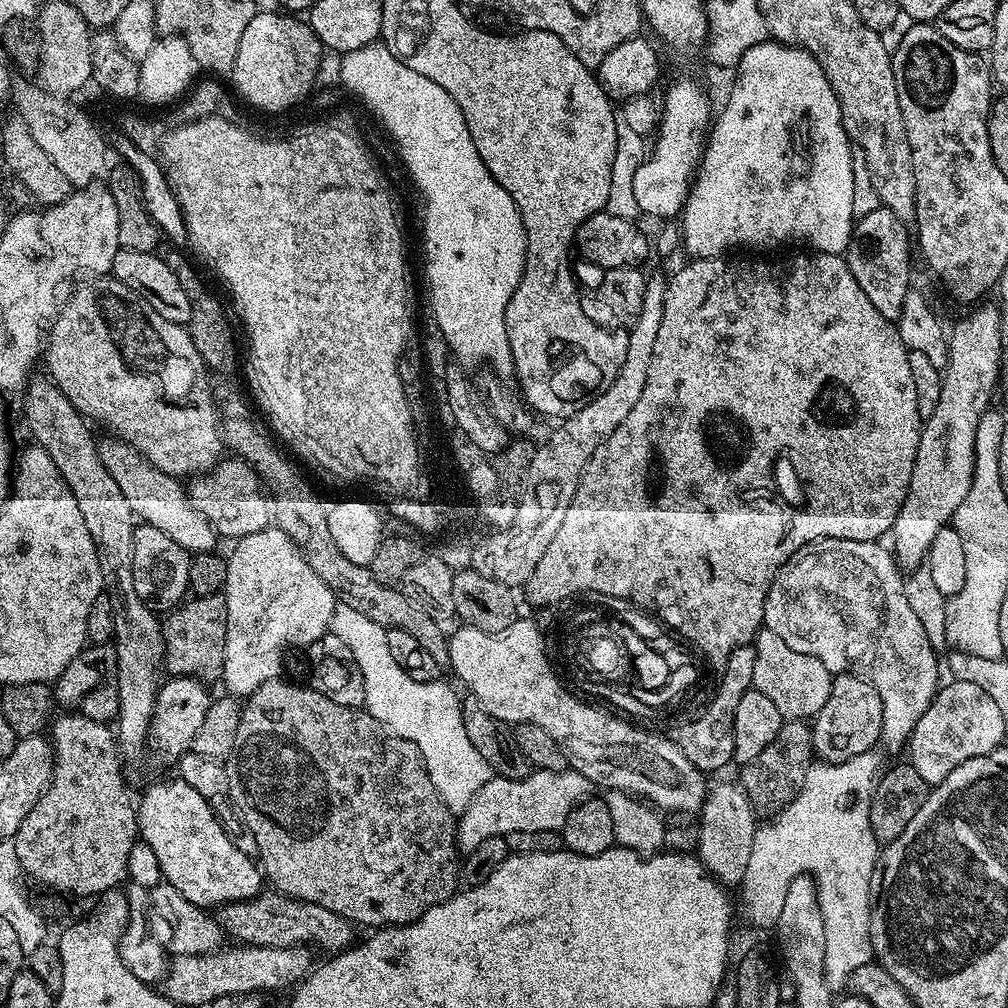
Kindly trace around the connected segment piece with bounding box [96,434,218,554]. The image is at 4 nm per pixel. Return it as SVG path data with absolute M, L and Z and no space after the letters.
M111 434L105 436L105 440L101 439L97 443L96 449L102 458L102 466L110 470L110 478L118 482L126 502L130 502L132 513L143 523L162 530L166 538L174 538L174 542L178 542L178 546L182 546L190 554L213 551L217 547L215 544L216 540L218 541L218 533L192 505L185 485L177 477L155 468L124 441Z

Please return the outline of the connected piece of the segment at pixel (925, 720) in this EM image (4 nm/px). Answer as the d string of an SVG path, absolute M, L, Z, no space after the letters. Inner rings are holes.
M952 680L937 691L926 714L918 718L918 726L914 726L906 745L907 759L929 786L941 784L946 774L962 766L962 762L1001 747L1005 743L1004 725L1006 719L997 703L981 687L974 682Z

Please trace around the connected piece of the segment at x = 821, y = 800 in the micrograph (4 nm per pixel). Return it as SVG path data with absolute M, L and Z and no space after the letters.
M873 750L866 754L858 754L858 758L850 758L841 764L825 764L823 762L813 763L812 768L806 774L806 782L804 789L791 800L788 807L782 812L777 812L771 818L757 827L754 834L753 846L750 849L750 860L747 863L742 890L744 890L744 916L756 928L775 929L776 915L782 910L782 902L786 902L786 890L790 886L790 882L794 882L794 878L802 875L809 875L816 884L816 893L818 894L818 902L822 910L822 922L826 930L826 958L824 959L824 976L830 982L836 980L849 981L854 974L854 970L858 970L858 966L866 966L873 963L872 943L870 942L870 910L872 909L872 899L870 898L870 886L872 885L872 875L876 869L878 859L878 841L874 838L874 830L870 826L870 818L868 817L868 807L872 804L872 793L874 785L881 775L879 751Z

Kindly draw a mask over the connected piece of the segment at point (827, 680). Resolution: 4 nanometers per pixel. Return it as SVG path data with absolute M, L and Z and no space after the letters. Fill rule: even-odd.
M761 627L754 641L754 678L752 687L758 689L774 706L778 706L778 714L785 720L808 720L815 718L818 710L826 706L826 698L830 698L830 686L833 673L818 662L810 654L798 654L798 650L790 650L774 630Z

